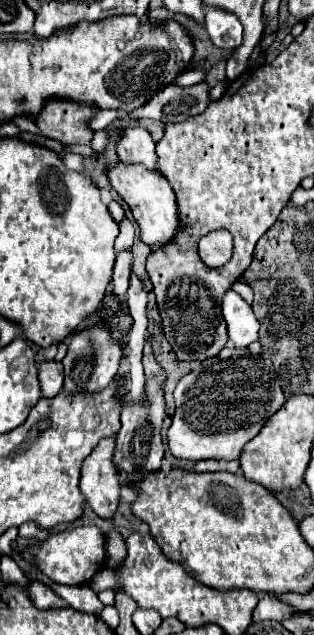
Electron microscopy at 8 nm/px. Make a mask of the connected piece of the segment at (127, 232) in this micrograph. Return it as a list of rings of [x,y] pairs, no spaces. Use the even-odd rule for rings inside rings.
[[[125,218],[119,226],[119,236],[115,240],[115,252],[123,252],[123,250],[129,250],[133,246],[133,224]]]

